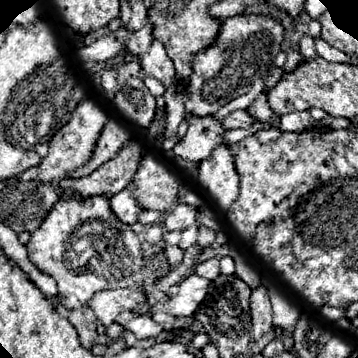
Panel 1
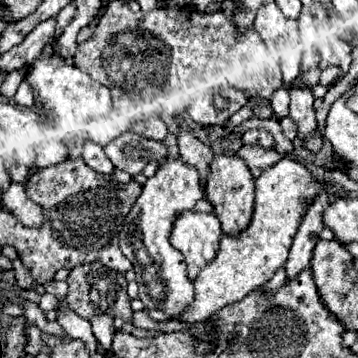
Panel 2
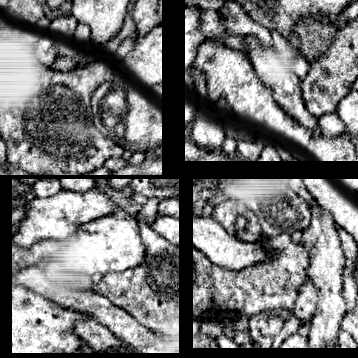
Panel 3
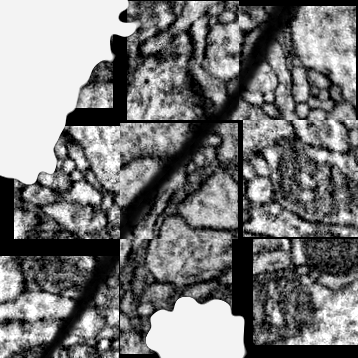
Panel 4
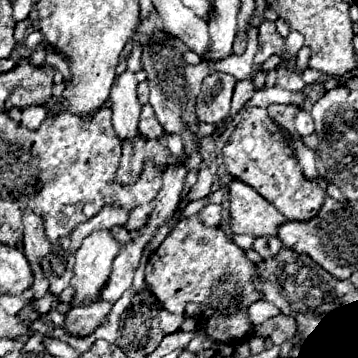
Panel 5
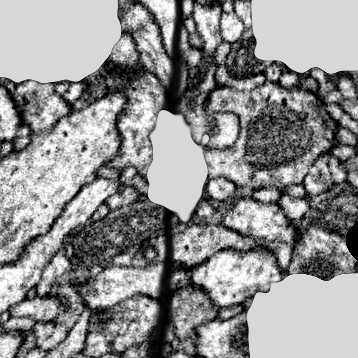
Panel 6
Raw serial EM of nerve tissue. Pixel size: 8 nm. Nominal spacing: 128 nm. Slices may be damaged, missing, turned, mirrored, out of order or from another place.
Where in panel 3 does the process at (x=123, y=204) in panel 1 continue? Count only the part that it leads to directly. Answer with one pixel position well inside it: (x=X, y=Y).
(x=45, y=189)

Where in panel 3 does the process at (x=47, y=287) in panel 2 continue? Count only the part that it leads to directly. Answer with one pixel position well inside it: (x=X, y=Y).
(x=44, y=50)

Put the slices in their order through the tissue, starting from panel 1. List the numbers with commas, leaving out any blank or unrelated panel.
1, 4, 5, 6, 3, 2

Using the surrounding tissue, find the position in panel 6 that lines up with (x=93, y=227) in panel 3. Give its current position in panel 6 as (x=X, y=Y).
(x=268, y=245)

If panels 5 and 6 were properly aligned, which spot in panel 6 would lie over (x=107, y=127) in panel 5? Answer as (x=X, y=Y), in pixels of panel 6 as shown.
(x=115, y=159)

